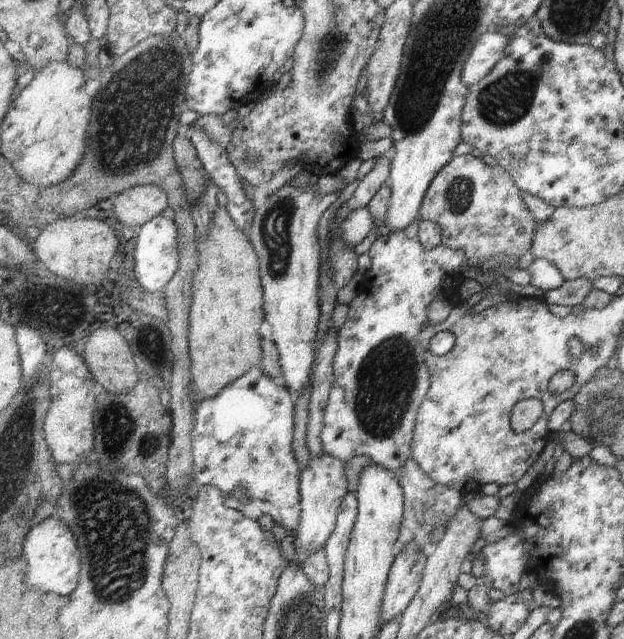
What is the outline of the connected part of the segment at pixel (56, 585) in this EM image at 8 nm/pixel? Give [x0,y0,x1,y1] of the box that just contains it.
[24,517,80,596]

